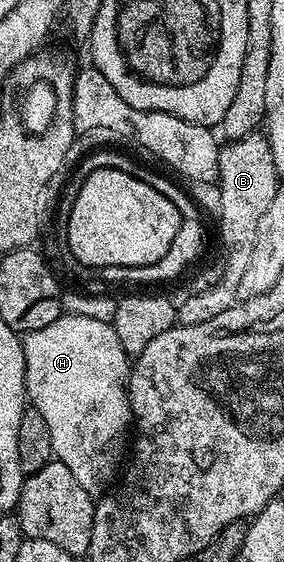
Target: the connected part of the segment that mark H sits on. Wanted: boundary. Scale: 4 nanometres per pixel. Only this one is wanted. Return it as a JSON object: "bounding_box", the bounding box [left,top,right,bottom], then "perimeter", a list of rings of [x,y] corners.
{"bounding_box":[20,313,132,497],"perimeter":[[[63,313],[56,321],[52,321],[52,325],[25,332],[20,343],[20,353],[26,366],[28,403],[37,409],[40,417],[44,417],[44,422],[48,424],[54,459],[68,465],[68,470],[74,474],[76,481],[80,481],[81,487],[88,489],[90,495],[101,497],[107,494],[123,466],[124,456],[128,451],[126,430],[131,430],[132,427],[128,390],[132,363],[120,345],[120,337],[116,337],[110,323],[96,321],[96,317]]]}

